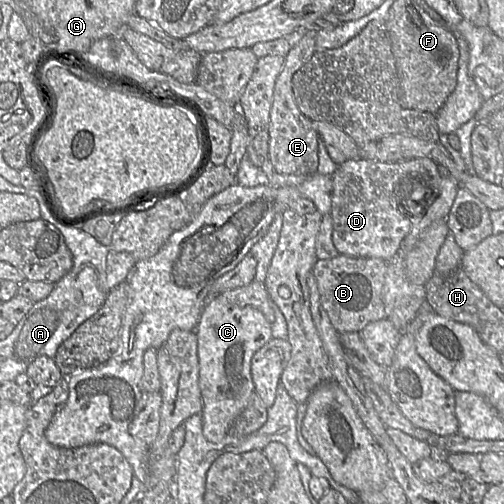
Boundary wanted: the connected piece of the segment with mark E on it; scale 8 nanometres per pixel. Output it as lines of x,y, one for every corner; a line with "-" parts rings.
305,31
301,39
290,49
285,57
284,66
278,75
269,122
269,152
268,158
279,174
313,175
319,163
319,145
321,139
312,126
312,120
299,110
293,95
292,77
316,51
315,32

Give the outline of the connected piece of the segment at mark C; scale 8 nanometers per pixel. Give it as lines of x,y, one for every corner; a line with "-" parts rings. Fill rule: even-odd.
218,295
206,303
195,333
198,341
202,433
207,441
216,443
228,433
254,392
251,359
273,338
272,325
260,310
231,304

